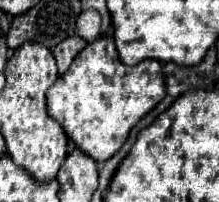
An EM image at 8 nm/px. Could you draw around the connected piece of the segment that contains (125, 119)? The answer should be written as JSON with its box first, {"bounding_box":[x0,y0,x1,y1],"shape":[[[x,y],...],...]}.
{"bounding_box":[47,36,165,162],"shape":[[[99,36],[95,42],[91,42],[89,46],[85,46],[81,50],[81,56],[77,56],[77,60],[73,60],[69,72],[65,72],[65,76],[59,76],[59,80],[53,84],[53,88],[49,88],[47,114],[61,124],[67,138],[81,152],[85,152],[87,156],[91,156],[97,162],[105,162],[119,152],[119,148],[127,140],[131,128],[149,110],[153,110],[163,100],[163,96],[165,96],[165,80],[161,74],[161,64],[157,64],[155,60],[145,60],[137,66],[125,66],[125,64],[121,64],[121,60],[117,56],[113,38]]]}

